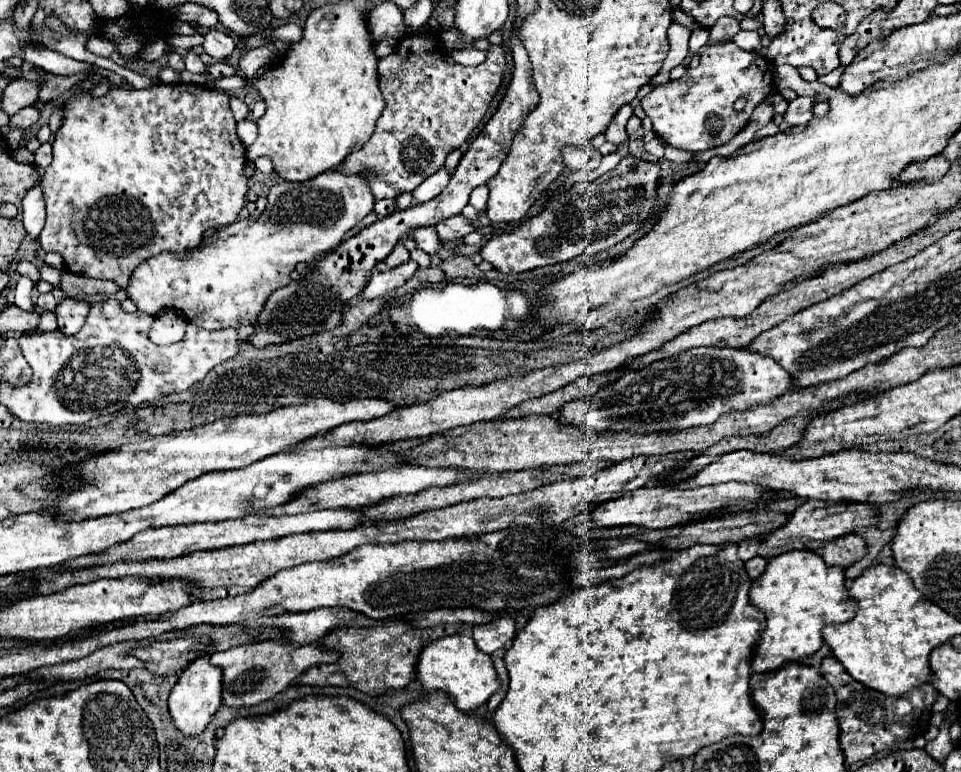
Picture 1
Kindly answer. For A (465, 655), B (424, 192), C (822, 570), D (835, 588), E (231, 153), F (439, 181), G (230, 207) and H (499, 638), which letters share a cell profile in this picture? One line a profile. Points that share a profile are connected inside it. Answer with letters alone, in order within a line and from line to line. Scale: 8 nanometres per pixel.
A
B F
C D
E G
H

